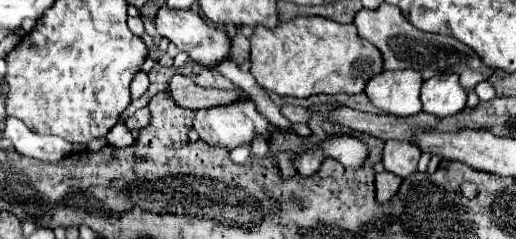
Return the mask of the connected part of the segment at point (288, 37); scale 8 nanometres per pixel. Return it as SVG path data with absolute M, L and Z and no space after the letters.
M292 18L288 22L282 22L278 24L274 30L270 28L264 28L264 26L256 26L254 28L254 34L250 38L250 44L252 44L252 68L250 72L254 74L256 82L266 88L268 92L276 92L280 96L294 96L294 98L308 98L308 96L314 96L318 94L335 95L344 92L344 94L362 94L364 88L366 88L366 82L378 74L384 72L384 62L382 62L382 54L378 48L374 48L370 42L358 38L358 30L354 24L340 24L340 22L334 22L334 20L328 20L328 18Z

